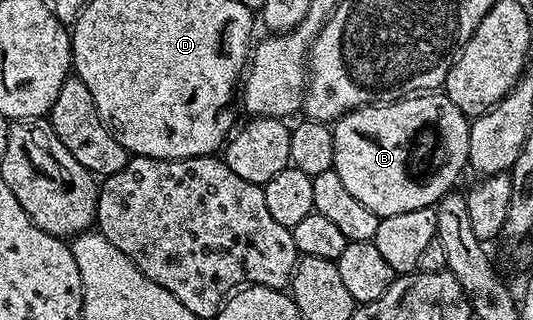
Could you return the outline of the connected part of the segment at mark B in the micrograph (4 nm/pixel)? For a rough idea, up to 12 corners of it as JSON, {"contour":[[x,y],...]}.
{"contour":[[436,90],[335,121],[346,190],[381,218],[437,205],[469,117]]}

